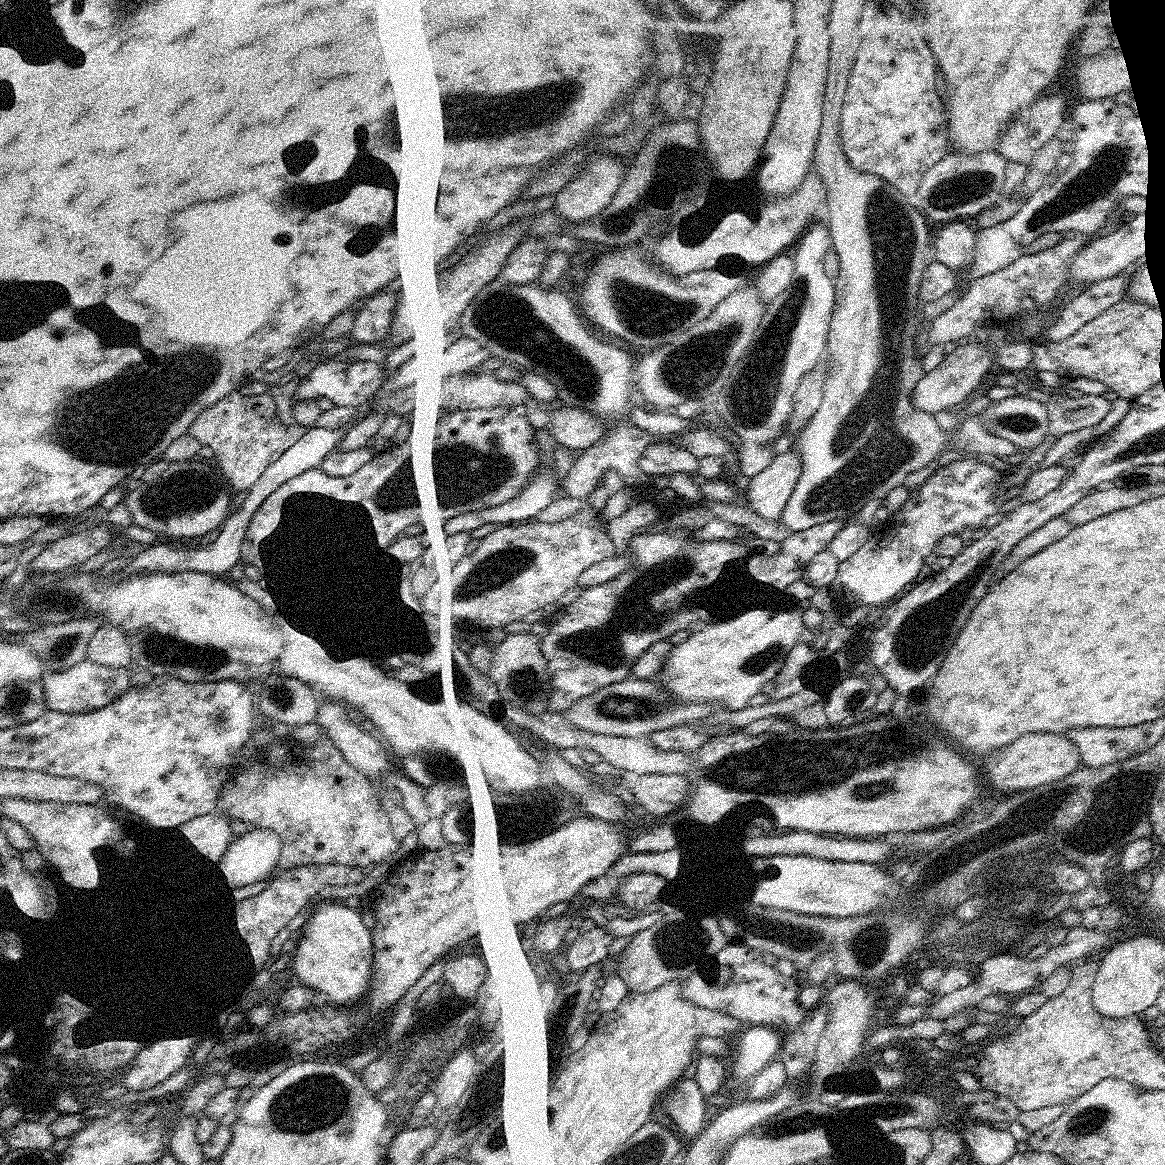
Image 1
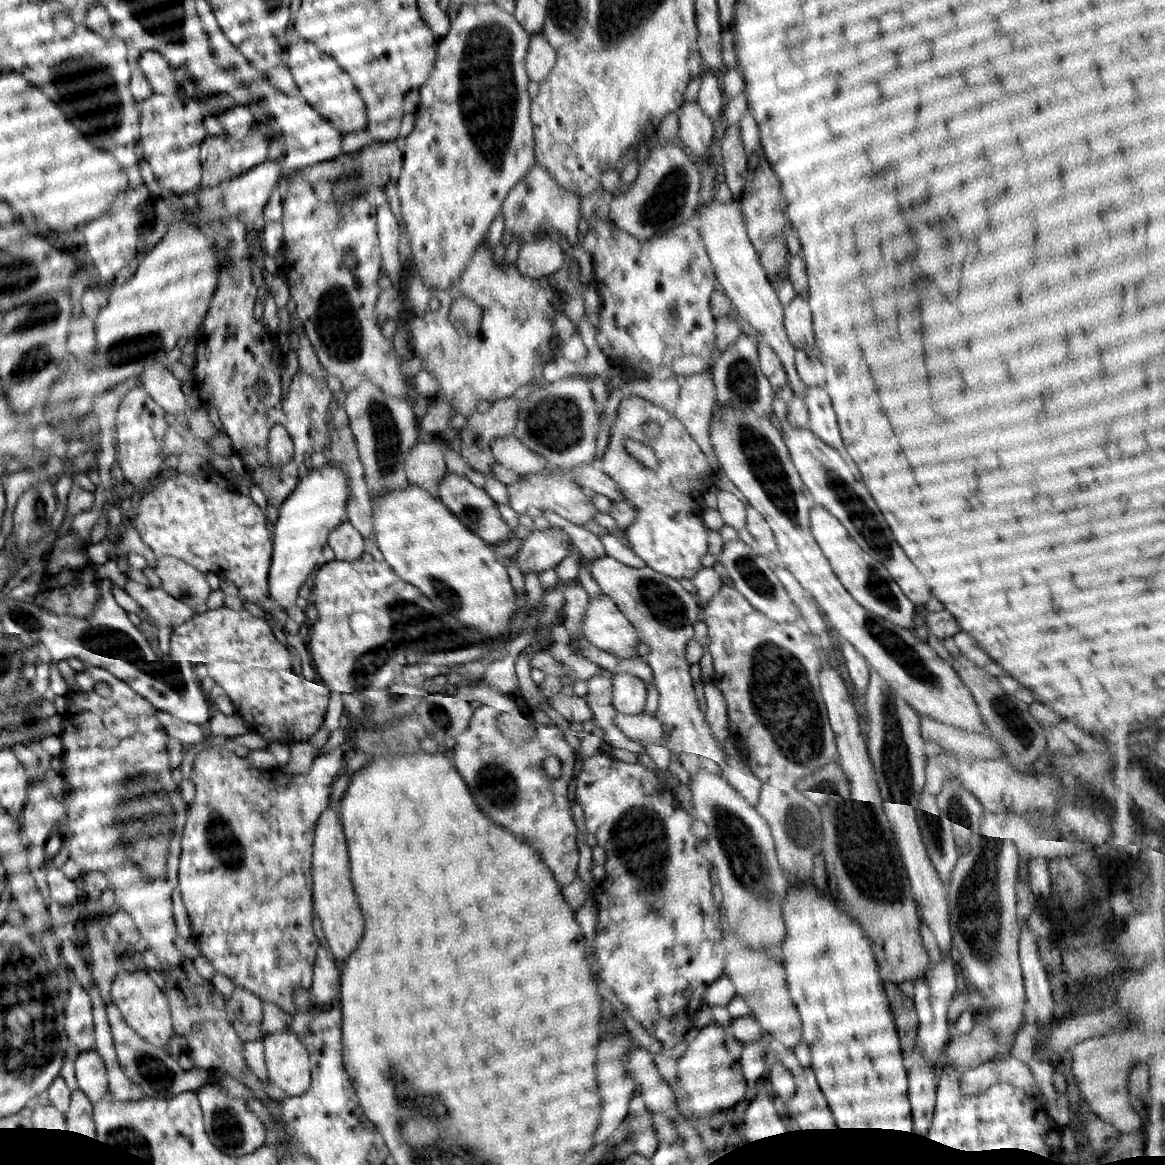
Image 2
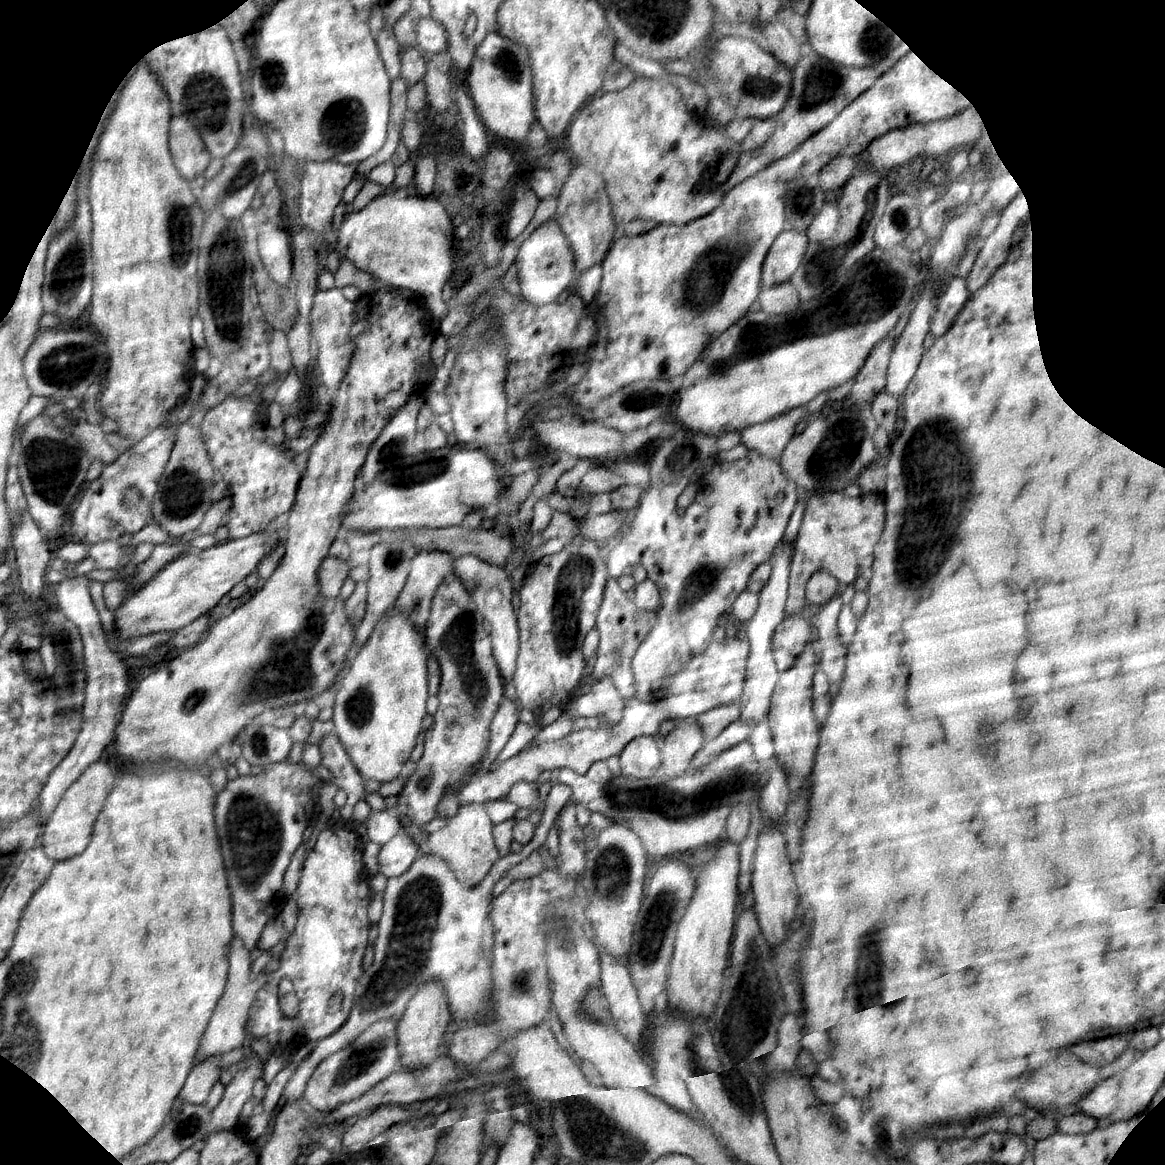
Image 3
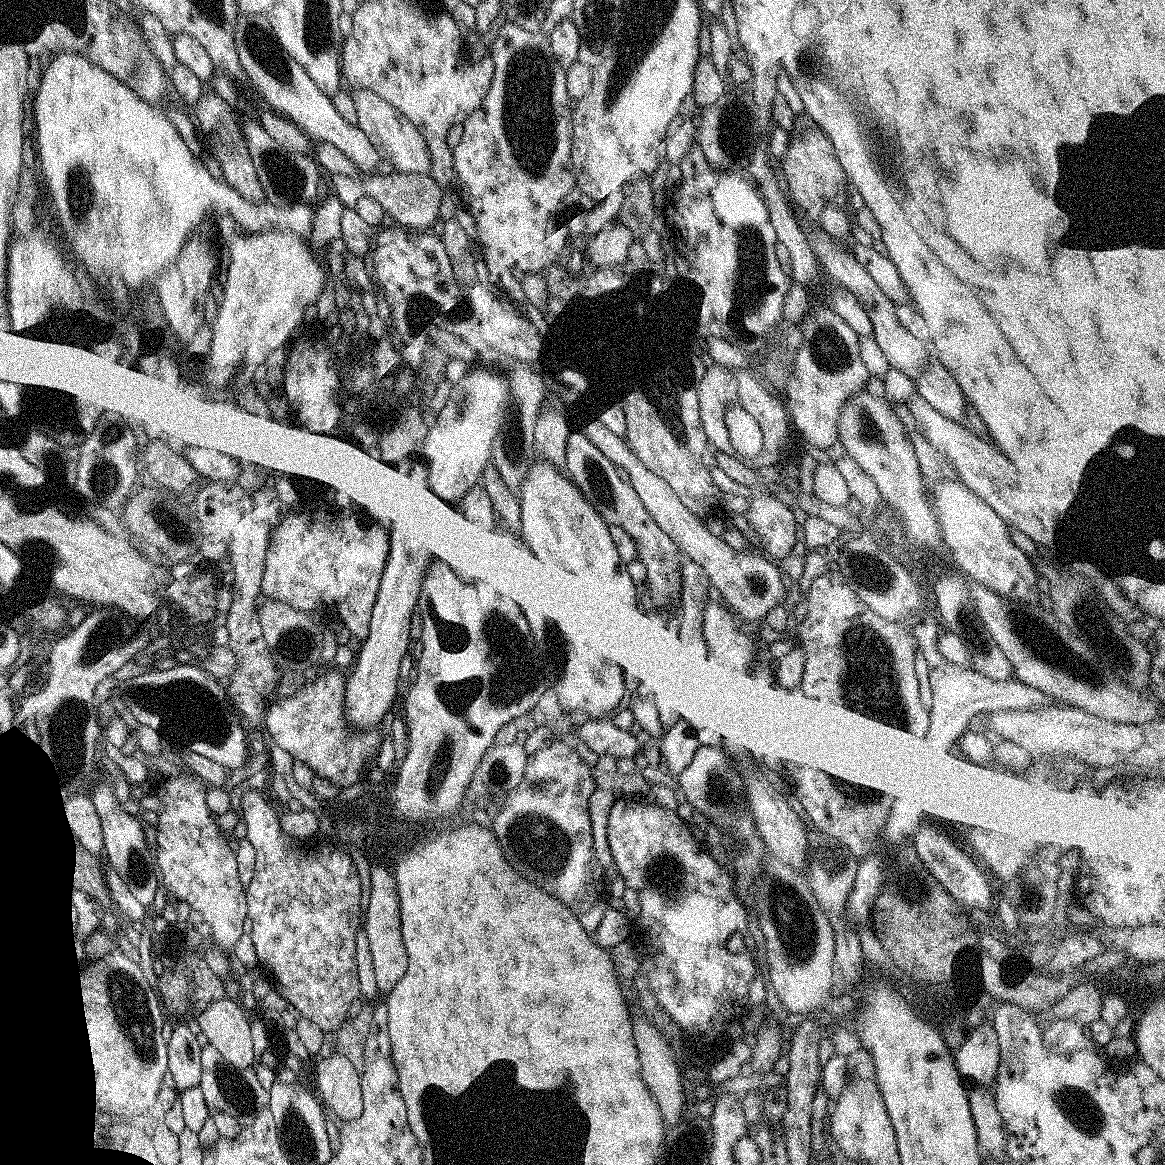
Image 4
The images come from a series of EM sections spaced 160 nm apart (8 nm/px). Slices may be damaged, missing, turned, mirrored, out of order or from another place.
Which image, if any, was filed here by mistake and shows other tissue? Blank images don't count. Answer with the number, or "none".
none

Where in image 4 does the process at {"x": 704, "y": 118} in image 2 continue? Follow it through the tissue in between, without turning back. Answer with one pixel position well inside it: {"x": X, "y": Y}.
{"x": 707, "y": 89}

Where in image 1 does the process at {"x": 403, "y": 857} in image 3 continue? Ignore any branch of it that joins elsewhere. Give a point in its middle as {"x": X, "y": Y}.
{"x": 849, "y": 539}

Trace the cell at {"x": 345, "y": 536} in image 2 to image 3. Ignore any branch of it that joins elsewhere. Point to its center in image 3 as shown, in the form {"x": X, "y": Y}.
{"x": 333, "y": 572}

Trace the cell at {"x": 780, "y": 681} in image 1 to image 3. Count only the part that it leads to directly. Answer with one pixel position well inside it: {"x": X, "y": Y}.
{"x": 346, "y": 777}

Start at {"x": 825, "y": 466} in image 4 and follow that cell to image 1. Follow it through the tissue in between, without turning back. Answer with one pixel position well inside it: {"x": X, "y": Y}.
{"x": 576, "y": 428}

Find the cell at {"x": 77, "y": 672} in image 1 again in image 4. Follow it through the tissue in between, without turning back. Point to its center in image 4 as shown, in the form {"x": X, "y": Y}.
{"x": 564, "y": 38}

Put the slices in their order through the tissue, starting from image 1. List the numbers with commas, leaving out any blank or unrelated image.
1, 3, 4, 2

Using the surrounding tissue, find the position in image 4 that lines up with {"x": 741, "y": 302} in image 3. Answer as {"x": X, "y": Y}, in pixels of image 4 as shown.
{"x": 566, "y": 109}

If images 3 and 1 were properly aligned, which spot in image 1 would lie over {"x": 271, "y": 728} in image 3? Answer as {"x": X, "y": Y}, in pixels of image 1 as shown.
{"x": 825, "y": 716}

